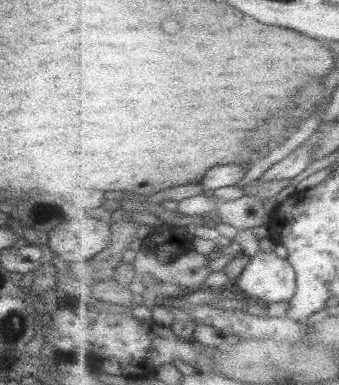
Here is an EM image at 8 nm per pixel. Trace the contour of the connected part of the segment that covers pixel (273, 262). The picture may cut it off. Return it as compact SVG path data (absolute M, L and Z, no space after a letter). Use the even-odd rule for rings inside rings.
M262 250L250 258L248 266L235 281L235 287L244 292L246 298L260 298L269 303L291 301L298 294L299 278L293 263L287 258L280 258L275 251Z

